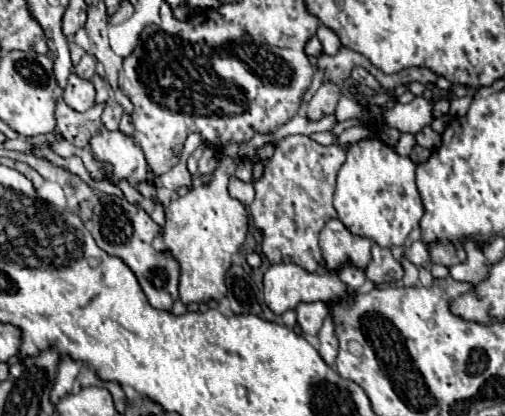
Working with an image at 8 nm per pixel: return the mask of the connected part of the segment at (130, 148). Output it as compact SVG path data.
M120 129L98 131L94 137L90 137L88 149L96 161L112 167L112 171L104 175L104 179L112 185L118 185L122 179L126 179L132 187L136 187L140 181L154 179L150 165L146 165L146 155L142 149L138 149L134 137L126 137Z

